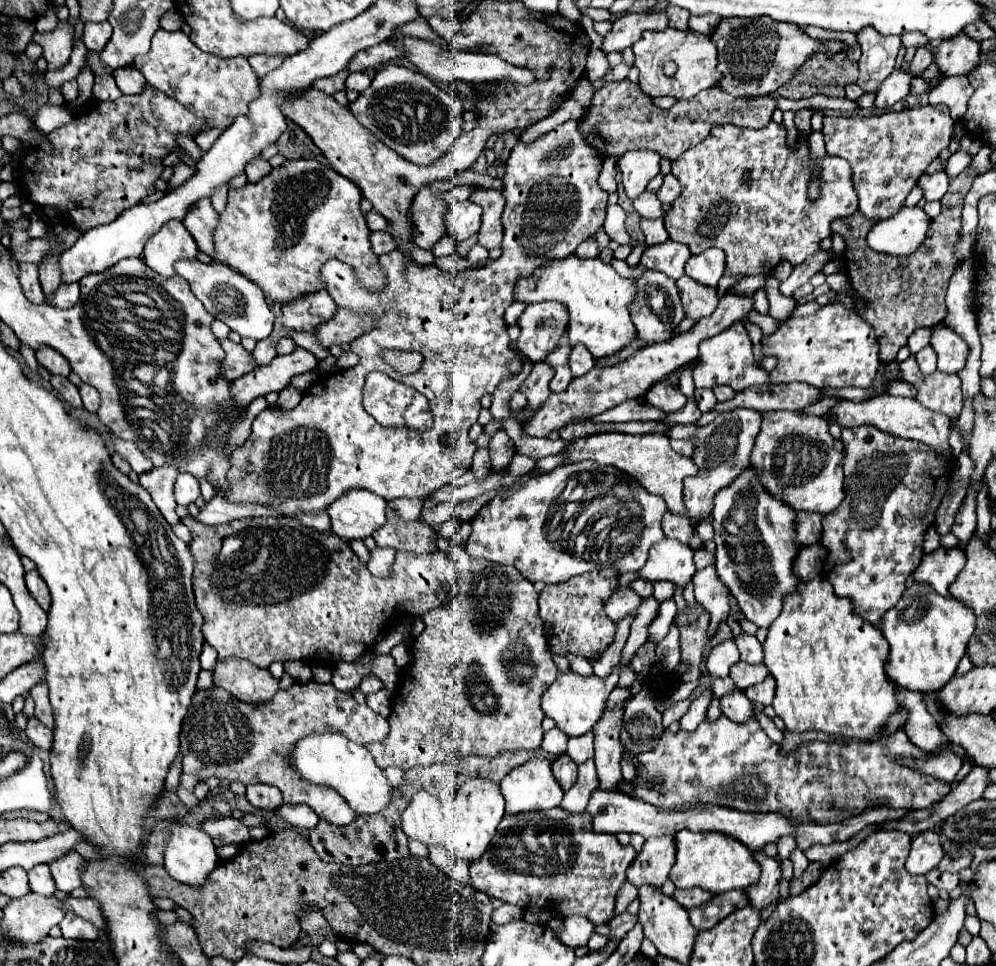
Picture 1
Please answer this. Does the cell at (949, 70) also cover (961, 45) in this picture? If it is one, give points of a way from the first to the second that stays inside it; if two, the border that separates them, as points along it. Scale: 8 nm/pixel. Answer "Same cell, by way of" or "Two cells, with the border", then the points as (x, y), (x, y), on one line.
Same cell, by way of (954, 59)

